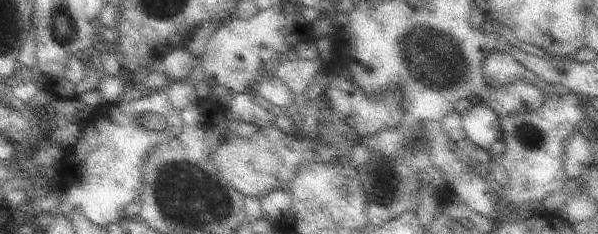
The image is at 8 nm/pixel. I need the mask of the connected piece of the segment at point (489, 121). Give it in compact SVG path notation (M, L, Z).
M486 103L462 105L462 123L468 139L472 139L478 147L490 149L496 139L502 137L500 117Z

